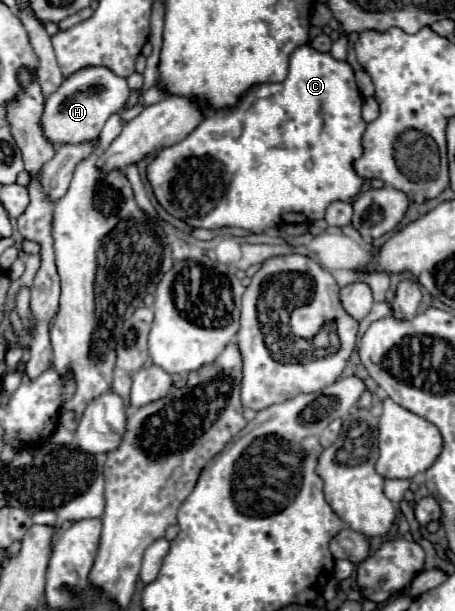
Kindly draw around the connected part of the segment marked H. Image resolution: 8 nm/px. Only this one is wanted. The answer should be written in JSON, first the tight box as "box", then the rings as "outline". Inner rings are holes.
{"box":[42,66,130,144],"outline":[[[88,66],[84,70],[78,70],[76,74],[68,76],[62,86],[46,100],[46,108],[42,114],[42,126],[44,134],[52,142],[64,142],[64,144],[82,144],[94,140],[104,122],[114,114],[120,112],[130,96],[130,88],[126,84],[126,78],[116,76],[106,66]]]}

